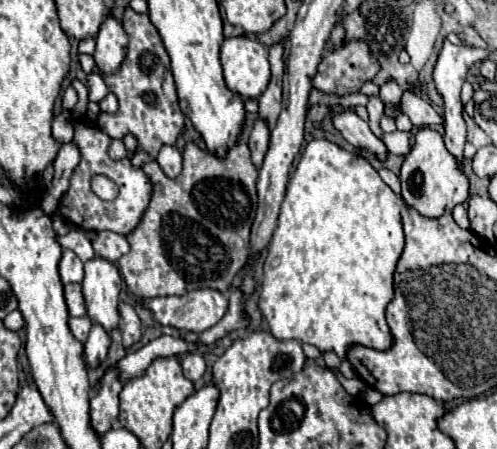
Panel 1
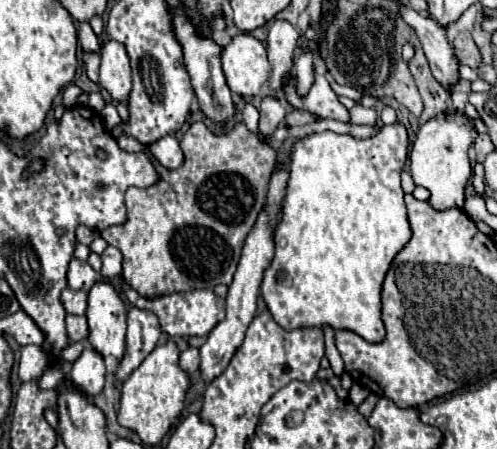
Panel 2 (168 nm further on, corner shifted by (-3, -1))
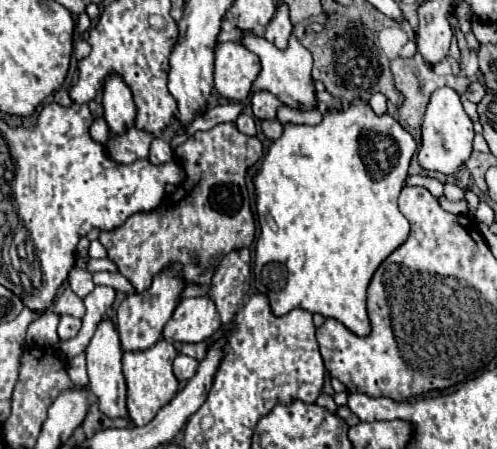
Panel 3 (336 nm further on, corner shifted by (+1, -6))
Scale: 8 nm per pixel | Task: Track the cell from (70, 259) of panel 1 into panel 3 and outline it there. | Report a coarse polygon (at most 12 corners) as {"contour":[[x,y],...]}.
{"contour":[[73,267],[69,287],[83,299],[93,291],[91,273]]}

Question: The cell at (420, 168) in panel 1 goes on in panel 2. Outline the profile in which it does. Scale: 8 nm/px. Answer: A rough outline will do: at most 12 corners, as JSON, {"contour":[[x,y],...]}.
{"contour":[[465,114],[425,122],[409,154],[415,186],[443,212],[473,176]]}

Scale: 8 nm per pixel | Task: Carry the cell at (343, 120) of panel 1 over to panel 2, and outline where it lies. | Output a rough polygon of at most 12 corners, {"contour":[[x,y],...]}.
{"contour":[[315,70],[315,84],[305,98],[295,94],[295,80],[285,86],[289,104],[319,118],[349,122],[347,108],[337,100],[325,80]]}

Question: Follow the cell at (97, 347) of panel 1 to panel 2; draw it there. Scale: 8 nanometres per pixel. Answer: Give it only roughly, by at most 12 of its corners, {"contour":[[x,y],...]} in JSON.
{"contour":[[87,346],[69,378],[87,396],[105,384],[103,356]]}

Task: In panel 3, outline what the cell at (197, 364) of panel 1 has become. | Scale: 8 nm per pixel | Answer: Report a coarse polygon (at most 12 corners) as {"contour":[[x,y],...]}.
{"contour":[[177,355],[173,373],[179,381],[189,381],[197,373],[199,361]]}

